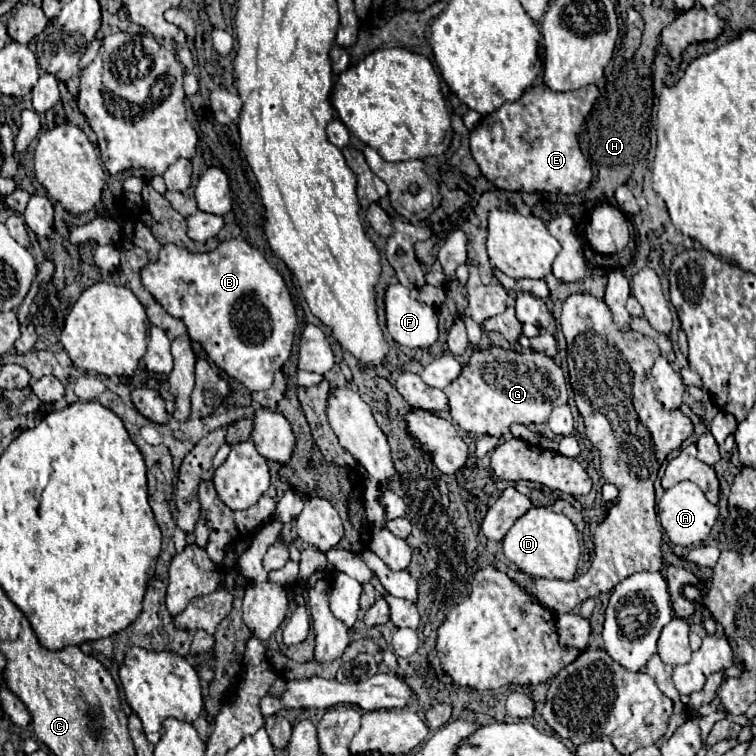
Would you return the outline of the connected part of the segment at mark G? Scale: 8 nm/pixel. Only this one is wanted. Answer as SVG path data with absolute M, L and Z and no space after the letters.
M502 347L474 351L460 377L454 379L444 393L448 397L450 419L456 425L476 435L494 437L508 433L510 423L546 423L552 407L564 405L568 397L566 377L548 355L536 351L516 353Z

